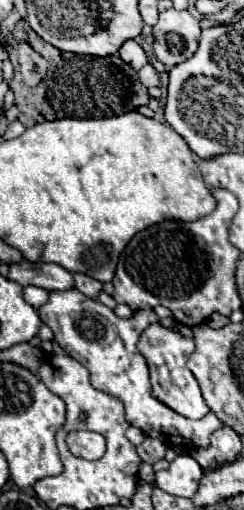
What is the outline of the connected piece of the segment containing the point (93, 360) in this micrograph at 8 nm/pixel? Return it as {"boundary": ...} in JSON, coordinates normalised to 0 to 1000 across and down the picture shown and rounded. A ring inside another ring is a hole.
{"boundary":[[[287,565],[262,573],[205,573],[197,592],[156,604],[156,616],[213,643],[221,667],[270,686],[270,694],[328,706],[361,722],[377,757],[426,773],[484,780],[508,792],[525,827],[574,839],[598,855],[656,859],[680,875],[705,878],[787,882],[852,875],[869,847],[910,839],[902,824],[885,824],[869,808],[820,824],[779,824],[689,800],[623,773],[607,710],[566,686],[574,655],[615,635],[656,635],[656,624],[623,604],[557,608],[533,624],[484,624],[418,592],[344,580],[311,565]]]}

